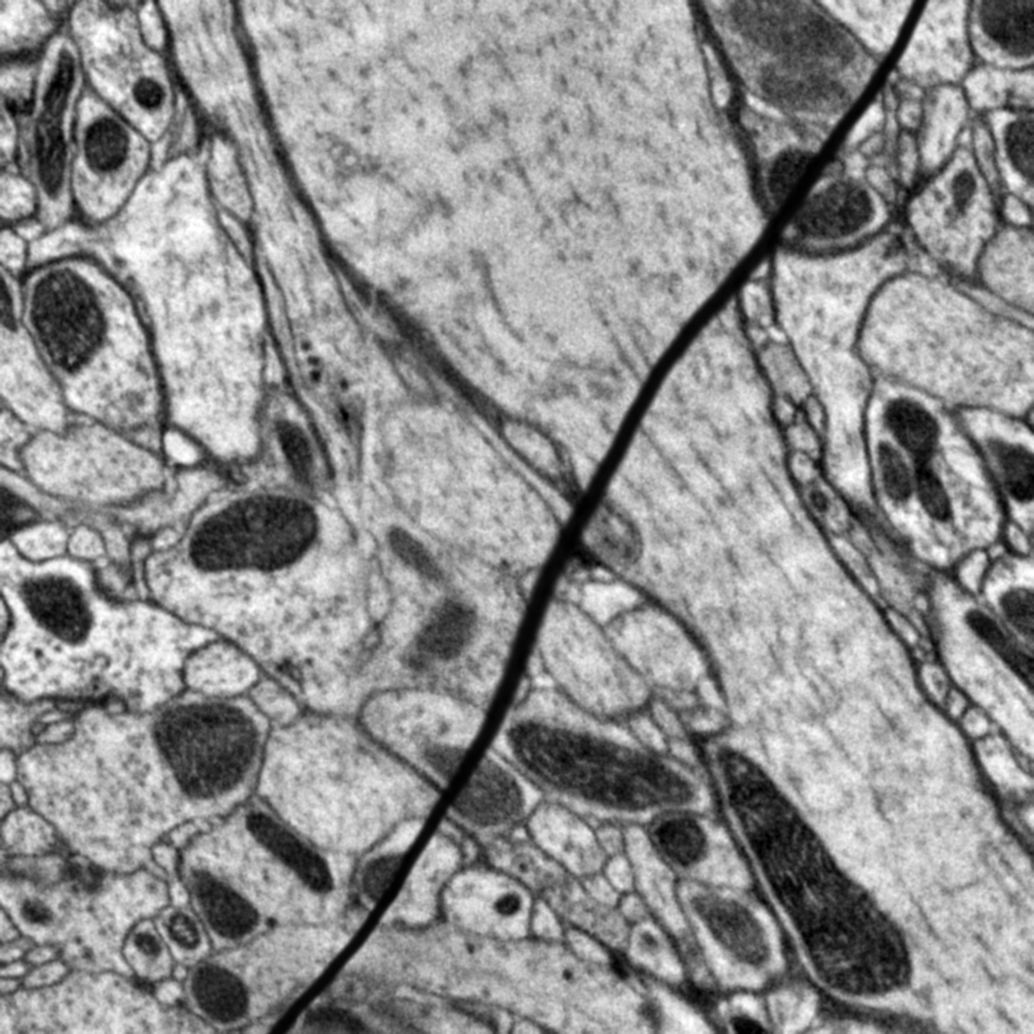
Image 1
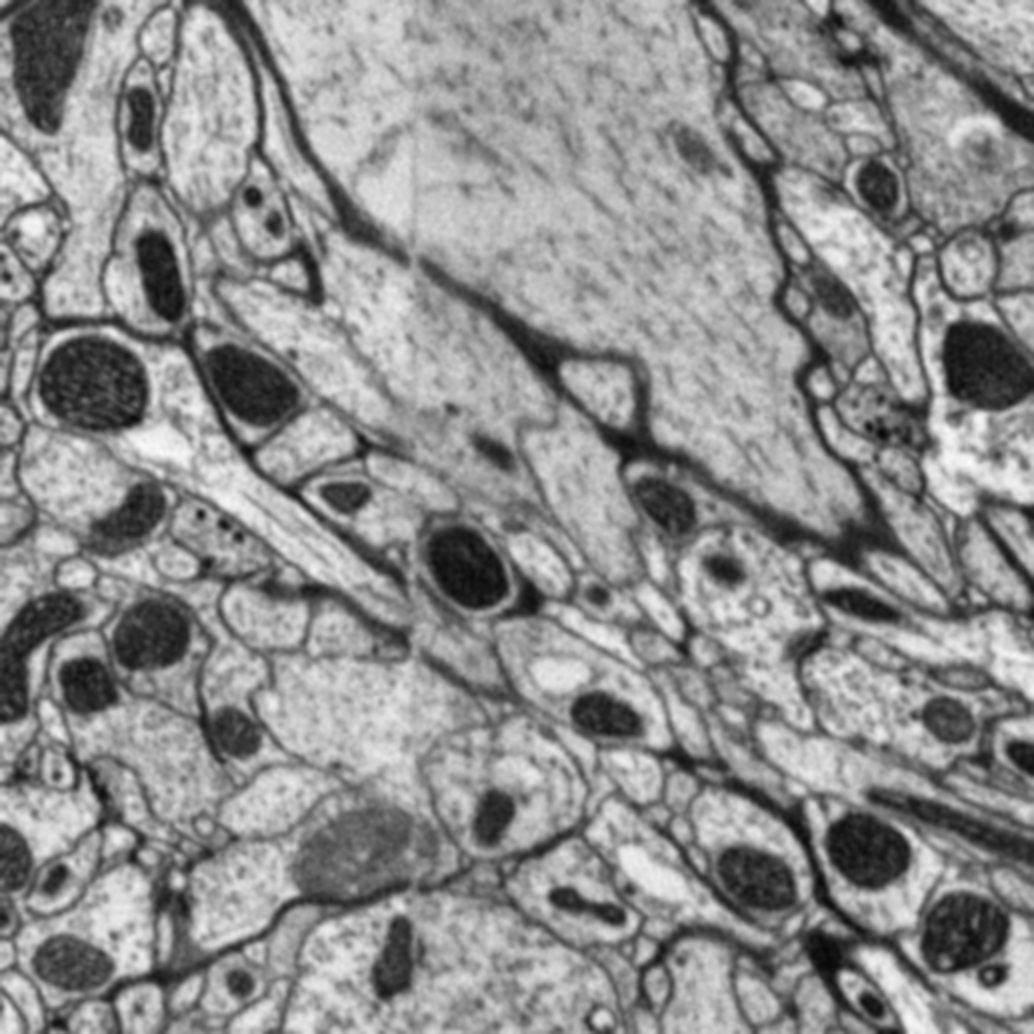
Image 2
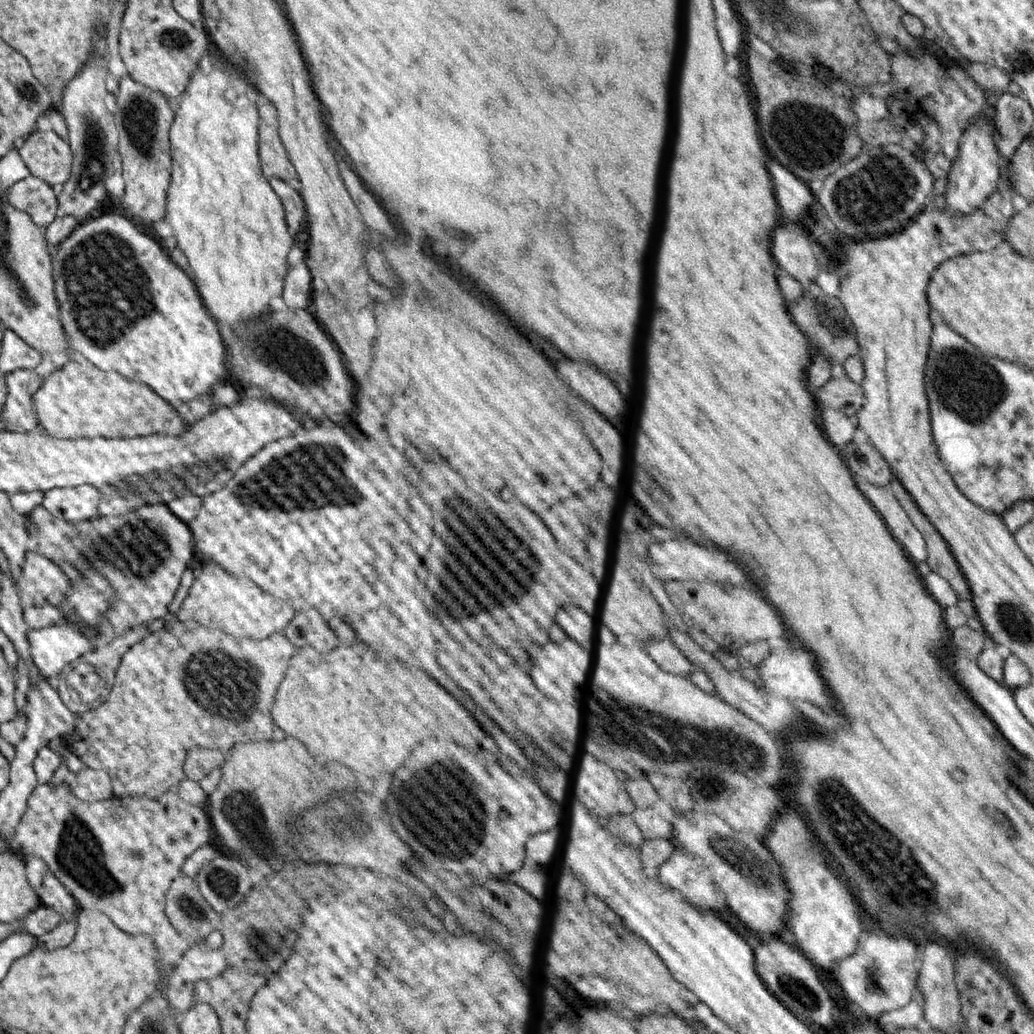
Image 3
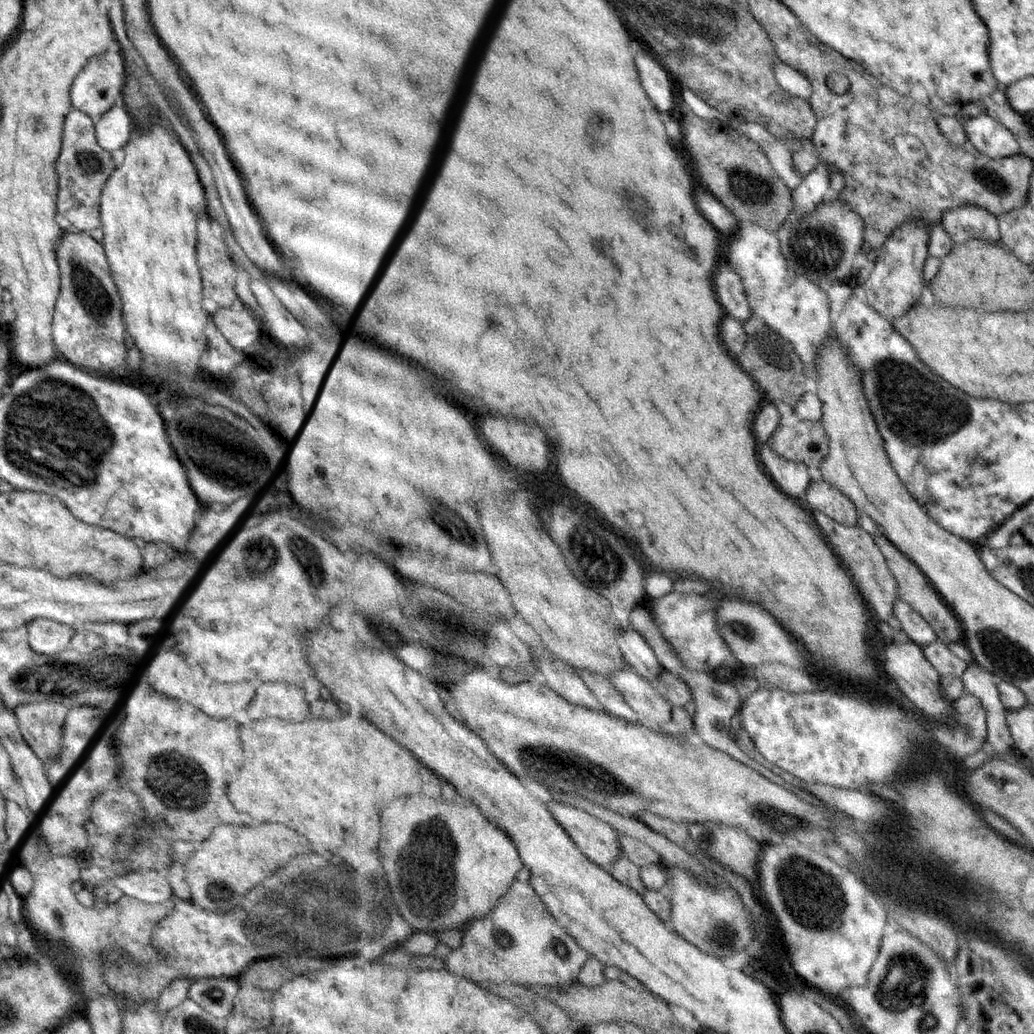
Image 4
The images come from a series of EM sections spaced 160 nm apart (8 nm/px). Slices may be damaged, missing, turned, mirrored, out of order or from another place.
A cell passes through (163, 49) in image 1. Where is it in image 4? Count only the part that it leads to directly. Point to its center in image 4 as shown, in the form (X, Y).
(112, 130)

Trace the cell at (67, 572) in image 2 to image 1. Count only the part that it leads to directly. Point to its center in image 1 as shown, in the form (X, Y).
(43, 540)

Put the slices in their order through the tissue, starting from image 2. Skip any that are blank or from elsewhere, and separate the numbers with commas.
2, 4, 3, 1

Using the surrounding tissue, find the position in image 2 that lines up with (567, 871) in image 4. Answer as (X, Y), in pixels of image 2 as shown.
(621, 830)

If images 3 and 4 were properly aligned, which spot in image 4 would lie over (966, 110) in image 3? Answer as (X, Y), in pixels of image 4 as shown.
(900, 147)

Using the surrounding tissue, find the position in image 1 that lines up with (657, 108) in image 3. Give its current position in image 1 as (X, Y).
(604, 158)

